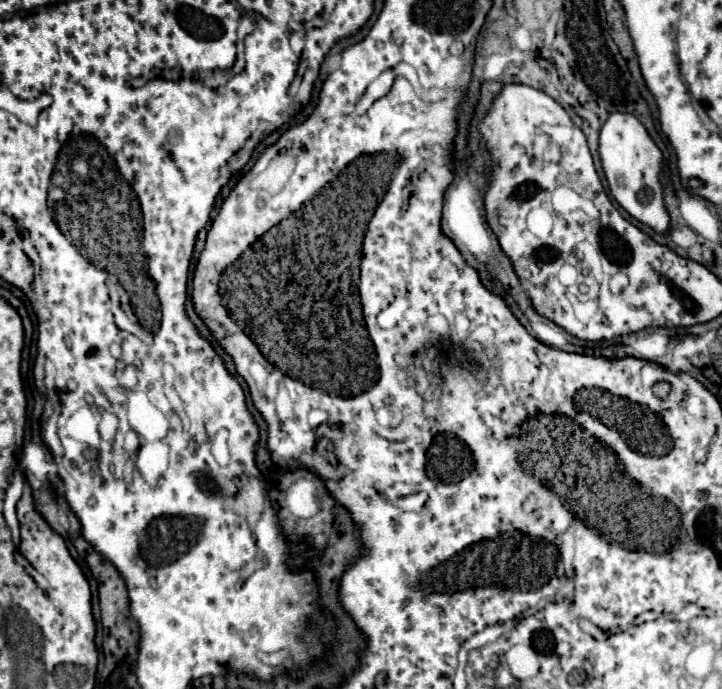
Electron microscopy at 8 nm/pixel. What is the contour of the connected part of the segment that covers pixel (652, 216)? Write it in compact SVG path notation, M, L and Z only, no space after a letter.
M622 112L610 114L610 118L606 120L600 132L600 158L602 158L604 174L608 178L610 192L618 200L618 204L630 216L648 224L656 232L666 232L670 226L670 218L664 208L662 186L658 180L662 152L648 136L646 128L632 114L622 114Z

